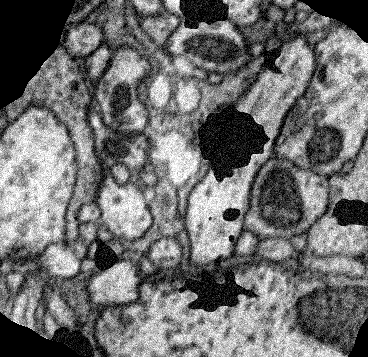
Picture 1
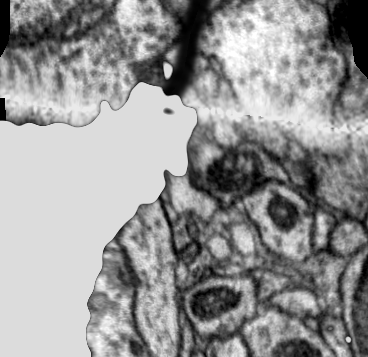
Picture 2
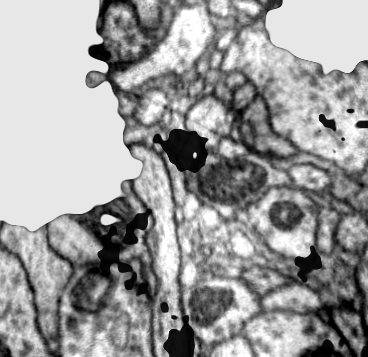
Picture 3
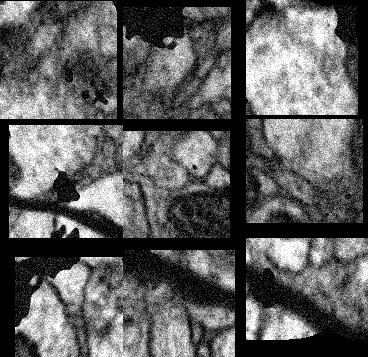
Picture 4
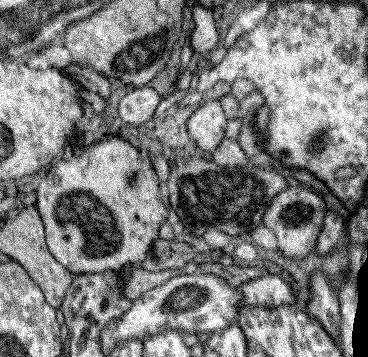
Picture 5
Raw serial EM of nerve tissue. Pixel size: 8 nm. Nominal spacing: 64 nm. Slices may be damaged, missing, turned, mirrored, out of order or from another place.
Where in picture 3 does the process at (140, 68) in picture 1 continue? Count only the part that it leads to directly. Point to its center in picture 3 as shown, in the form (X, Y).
(286, 216)

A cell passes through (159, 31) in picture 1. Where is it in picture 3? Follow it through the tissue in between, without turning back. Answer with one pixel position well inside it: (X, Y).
(264, 279)

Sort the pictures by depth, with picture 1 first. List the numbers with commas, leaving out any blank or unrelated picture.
1, 2, 3, 4, 5

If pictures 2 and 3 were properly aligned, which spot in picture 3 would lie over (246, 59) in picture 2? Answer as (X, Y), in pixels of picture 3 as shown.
(279, 71)

